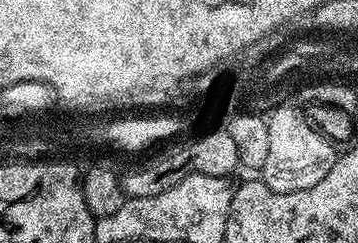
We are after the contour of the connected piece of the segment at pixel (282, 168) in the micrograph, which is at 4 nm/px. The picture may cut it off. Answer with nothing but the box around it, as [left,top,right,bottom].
[259,106,339,193]

